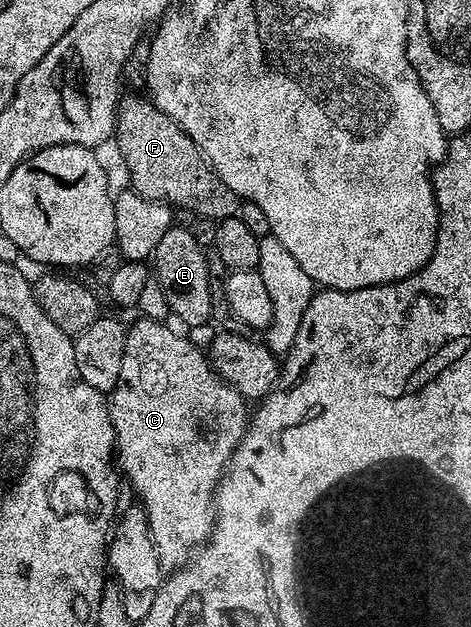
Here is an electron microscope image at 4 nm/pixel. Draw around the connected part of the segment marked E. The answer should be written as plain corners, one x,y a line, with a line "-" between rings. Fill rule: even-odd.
175,225
160,237
160,245
156,245
152,256
152,275
160,289
164,289
164,298
168,300
170,314
175,320
178,318
190,327
211,322
212,293
206,251
196,237
192,237
189,226

